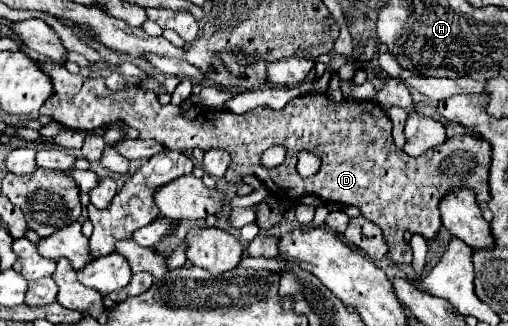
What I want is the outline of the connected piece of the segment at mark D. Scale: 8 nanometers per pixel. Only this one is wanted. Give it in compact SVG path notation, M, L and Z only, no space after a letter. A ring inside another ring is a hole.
M42 62L36 64L50 76L54 94L42 104L40 114L50 116L70 130L92 132L106 128L114 122L124 122L140 132L140 138L152 138L170 150L210 150L222 148L232 156L226 170L226 182L242 182L244 176L258 176L280 202L296 200L304 194L320 196L324 202L356 206L362 216L380 226L388 242L388 256L398 264L410 264L410 244L404 240L404 230L434 240L442 228L440 200L458 188L476 192L478 202L488 202L488 168L490 144L478 136L462 134L448 138L444 144L426 150L422 156L408 156L392 142L392 122L378 102L342 100L330 102L324 94L312 92L292 98L282 110L254 108L246 114L228 110L210 110L194 104L182 112L178 106L162 106L158 96L142 86L130 84L122 92L106 88L104 78L82 78L70 74L62 64ZM280 144L286 148L286 160L278 168L262 168L260 156L266 148ZM308 150L316 154L322 164L314 178L302 178L296 172L298 154Z

